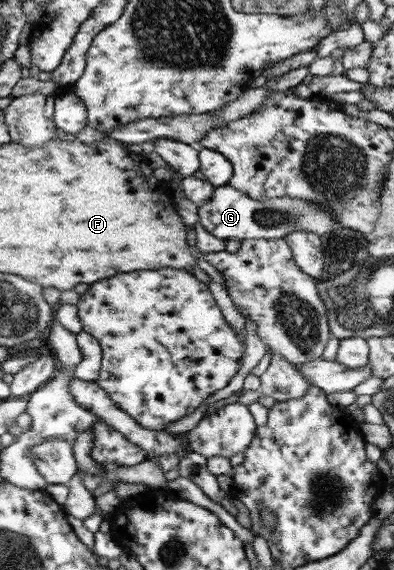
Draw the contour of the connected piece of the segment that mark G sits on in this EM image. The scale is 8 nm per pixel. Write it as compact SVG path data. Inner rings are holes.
M225 185L217 187L213 196L203 206L197 207L197 216L199 224L207 232L226 240L233 238L238 240L285 239L288 234L297 231L311 231L319 236L325 236L340 227L340 224L333 214L324 213L323 208L318 208L319 206L319 203L295 197L279 197L260 201L239 192L234 186Z

